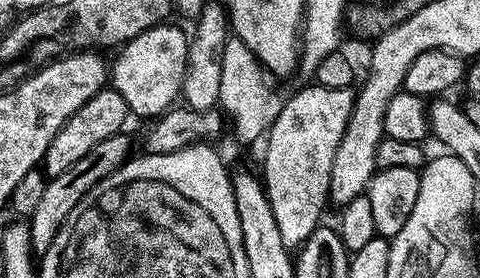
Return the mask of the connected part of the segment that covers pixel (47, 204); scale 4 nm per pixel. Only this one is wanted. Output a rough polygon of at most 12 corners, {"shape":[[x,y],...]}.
{"shape":[[125,133],[100,140],[47,181],[28,216],[35,255],[49,251],[94,186],[128,161]]}

